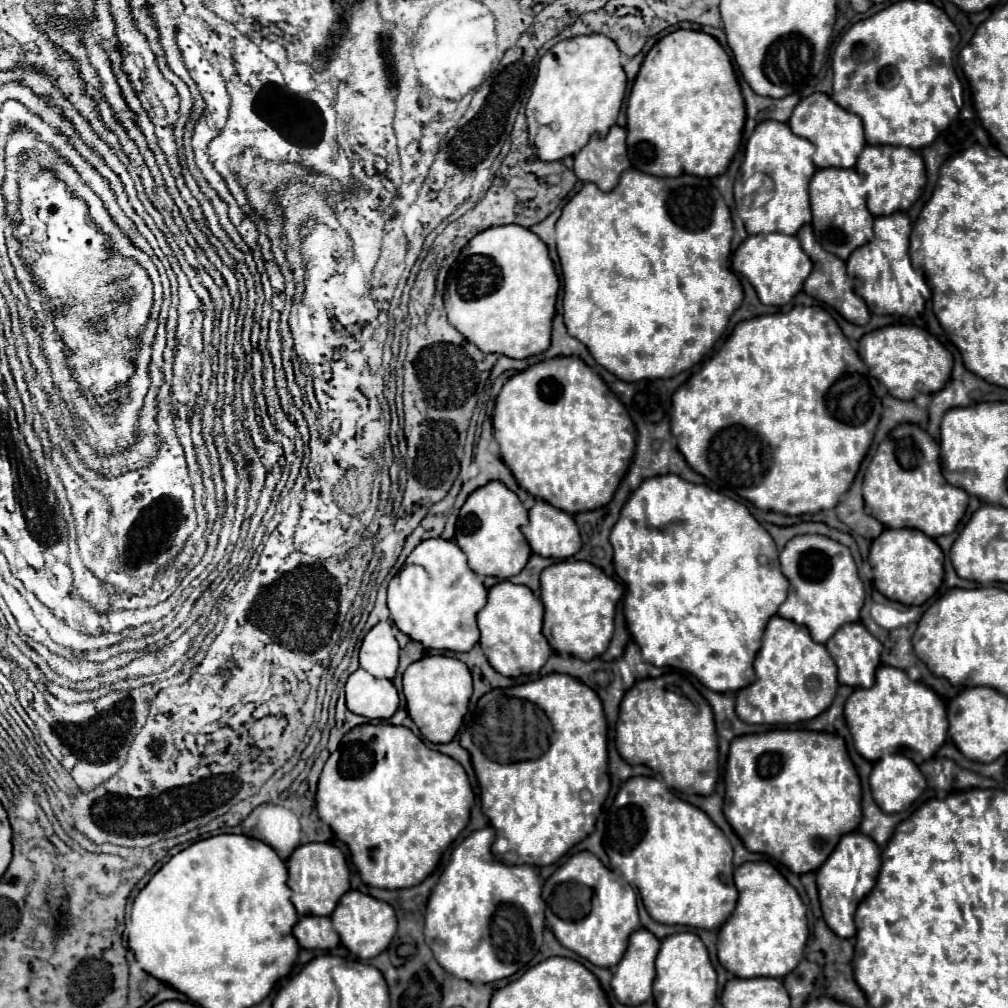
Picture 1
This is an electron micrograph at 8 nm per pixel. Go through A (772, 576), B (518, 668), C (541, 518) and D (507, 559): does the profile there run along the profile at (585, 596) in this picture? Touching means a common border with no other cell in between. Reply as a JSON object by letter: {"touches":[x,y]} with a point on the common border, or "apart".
{"A":{"touches":[621,582]},"B":{"touches":[542,625]},"C":{"touches":[564,559]},"D":"apart"}

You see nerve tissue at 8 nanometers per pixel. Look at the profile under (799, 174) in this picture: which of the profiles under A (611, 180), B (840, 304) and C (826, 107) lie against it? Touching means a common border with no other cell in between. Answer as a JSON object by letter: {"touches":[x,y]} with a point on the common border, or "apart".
{"A":"apart","B":{"touches":[801,227]},"C":{"touches":[805,139]}}

